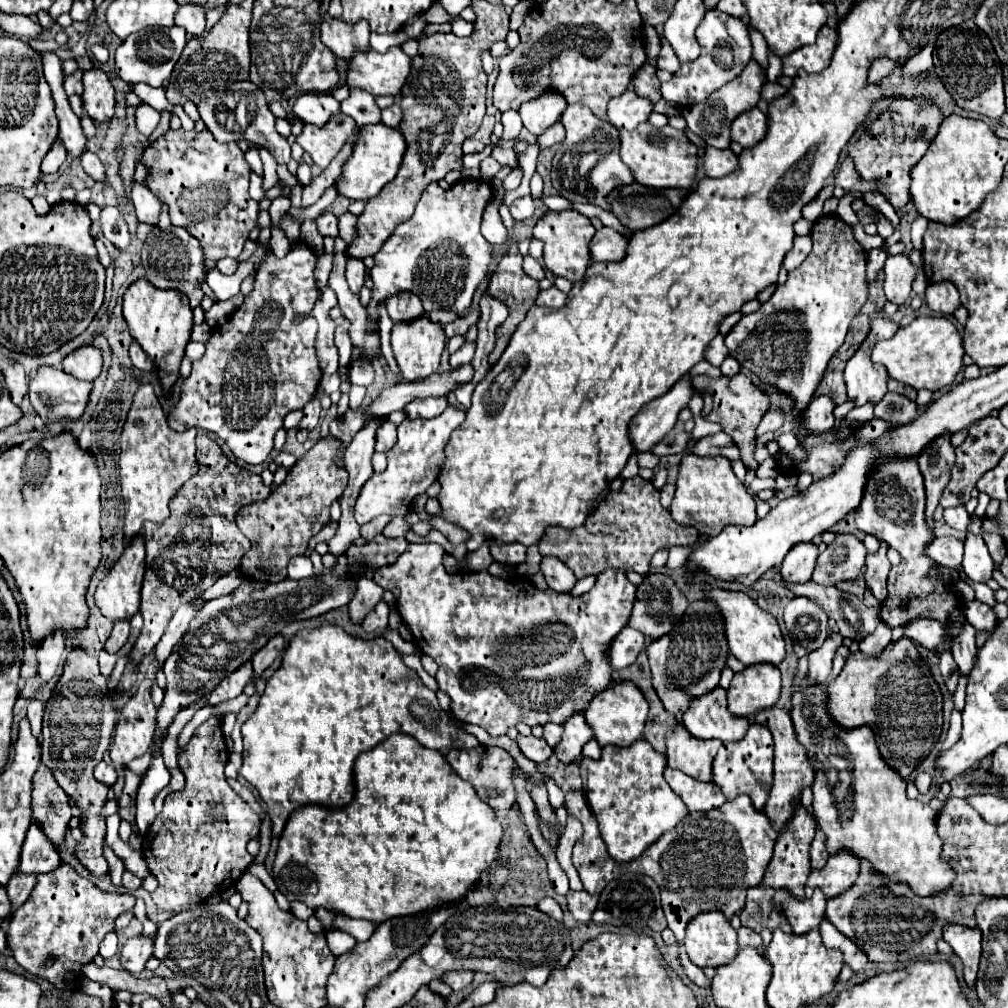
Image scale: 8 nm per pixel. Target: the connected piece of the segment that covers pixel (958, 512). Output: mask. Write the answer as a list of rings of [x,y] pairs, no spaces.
[[[960,505],[960,507],[948,507],[948,509],[944,509],[944,521],[946,521],[950,527],[966,533],[966,527],[968,527],[968,523],[970,523],[970,515],[966,513],[966,509],[964,509],[962,505]]]

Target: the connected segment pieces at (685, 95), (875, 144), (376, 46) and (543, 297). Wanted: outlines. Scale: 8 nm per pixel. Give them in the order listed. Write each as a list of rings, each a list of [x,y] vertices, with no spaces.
[[[710,9],[706,13],[706,17],[696,29],[696,37],[702,47],[702,55],[692,63],[682,63],[674,77],[668,83],[662,83],[662,97],[666,101],[676,103],[678,107],[692,107],[694,103],[700,103],[702,93],[710,95],[728,81],[736,79],[752,59],[748,27],[740,19],[732,19],[730,15],[724,15],[716,9]]]
[[[896,95],[892,99],[892,105],[868,125],[870,135],[860,135],[860,139],[854,143],[854,149],[850,149],[850,157],[854,159],[858,175],[866,181],[880,183],[878,193],[884,195],[894,209],[904,209],[908,205],[910,171],[928,151],[928,145],[936,137],[938,127],[944,119],[940,107],[934,105],[932,99],[924,97],[924,101],[926,105],[920,105],[912,97]]]
[[[396,31],[394,35],[378,35],[378,33],[370,35],[370,47],[378,53],[388,51],[390,47],[400,47],[404,41],[408,41],[408,35],[404,31]]]
[[[556,287],[540,291],[540,295],[536,299],[536,305],[548,307],[548,309],[560,309],[564,303],[566,303],[566,295],[560,289],[556,289]]]

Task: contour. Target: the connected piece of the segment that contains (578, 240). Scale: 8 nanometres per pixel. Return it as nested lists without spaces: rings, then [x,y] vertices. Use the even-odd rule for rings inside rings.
[[[548,211],[542,219],[538,219],[534,227],[534,239],[544,243],[544,265],[546,269],[556,275],[564,277],[572,283],[584,279],[586,269],[590,267],[590,239],[594,237],[596,229],[592,227],[590,219],[576,213],[576,211]]]

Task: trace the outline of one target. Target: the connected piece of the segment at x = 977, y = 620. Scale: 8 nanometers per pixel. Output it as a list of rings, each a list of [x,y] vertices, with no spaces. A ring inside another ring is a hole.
[[[974,599],[974,601],[966,603],[964,613],[966,613],[966,619],[970,619],[970,625],[976,629],[976,633],[980,633],[980,631],[992,633],[996,629],[998,619],[996,619],[992,607],[988,607],[986,603],[980,603]]]

